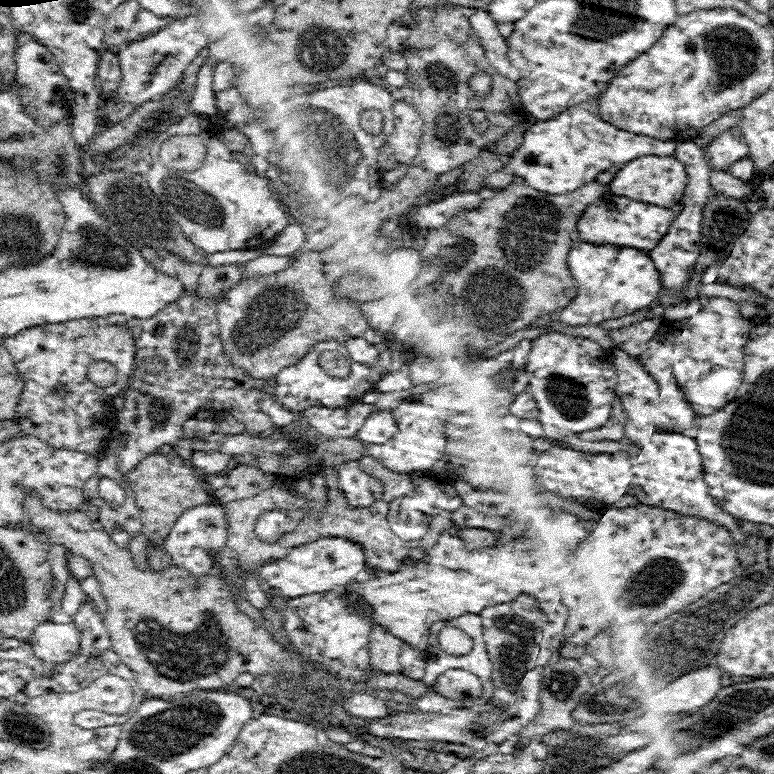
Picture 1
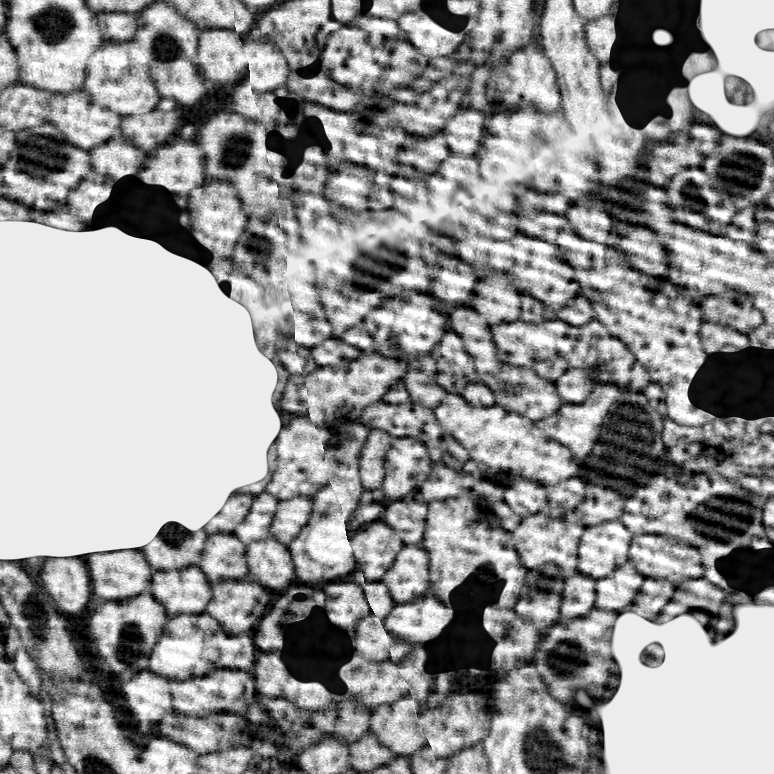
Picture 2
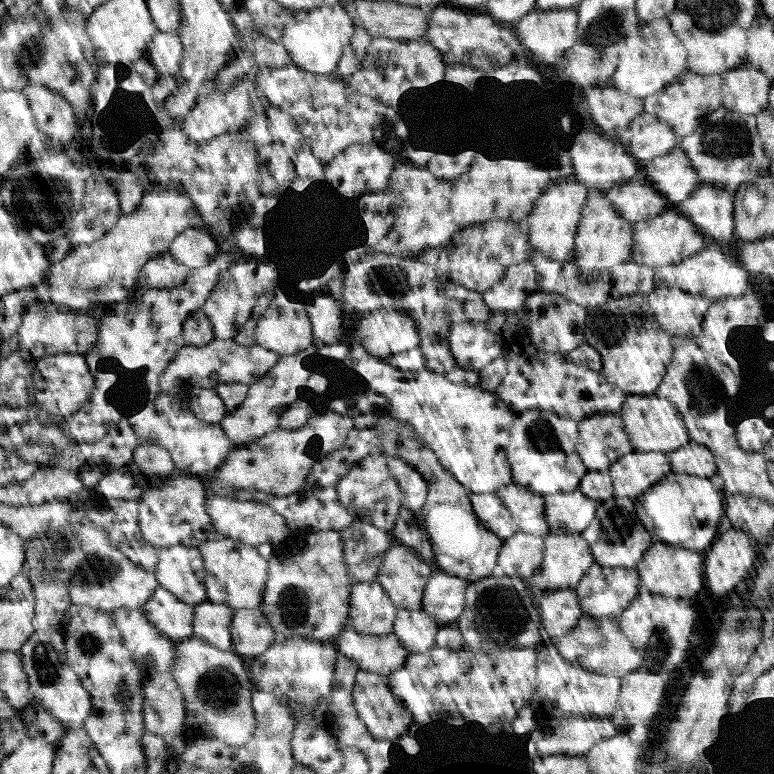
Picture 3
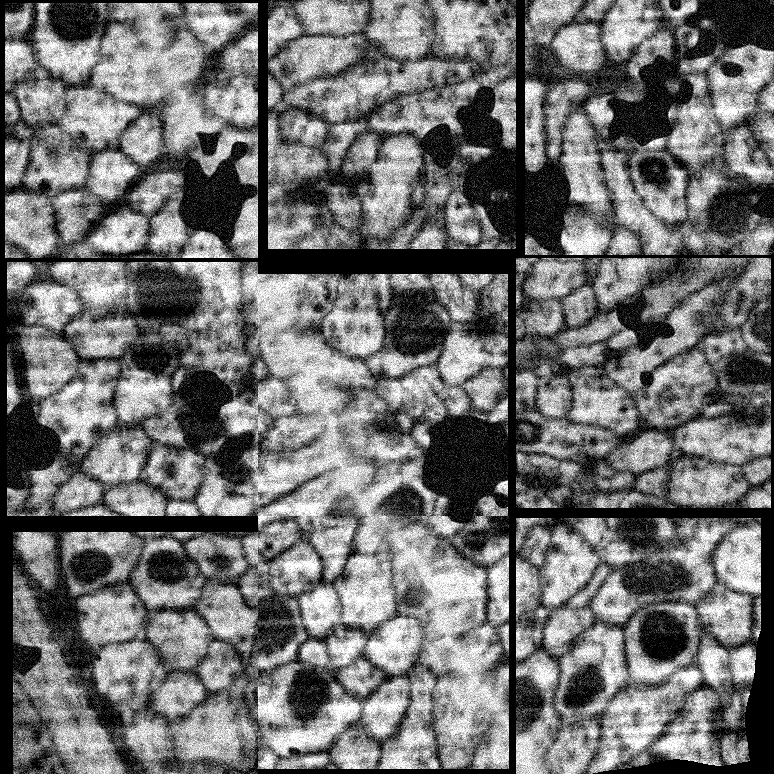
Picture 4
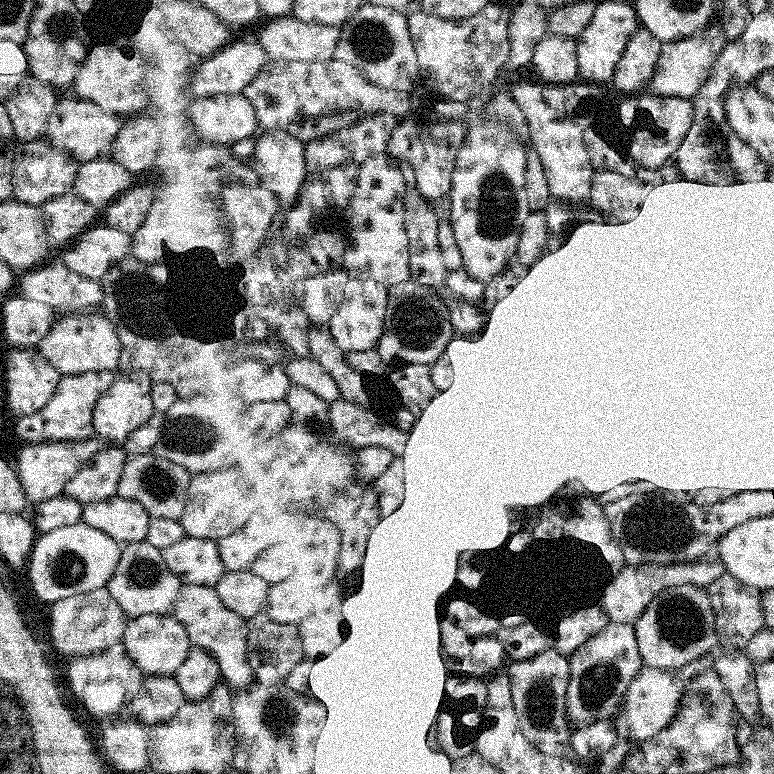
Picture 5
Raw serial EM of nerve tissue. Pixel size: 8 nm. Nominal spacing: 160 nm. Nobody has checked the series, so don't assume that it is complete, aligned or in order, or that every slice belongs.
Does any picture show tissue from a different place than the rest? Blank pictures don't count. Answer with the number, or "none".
1

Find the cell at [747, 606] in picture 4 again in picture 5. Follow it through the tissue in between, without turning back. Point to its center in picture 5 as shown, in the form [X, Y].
[740, 615]

